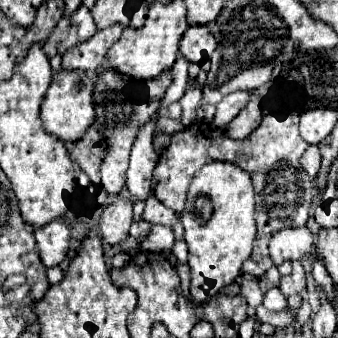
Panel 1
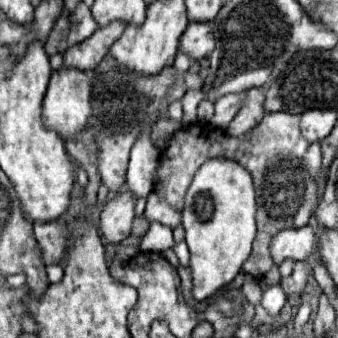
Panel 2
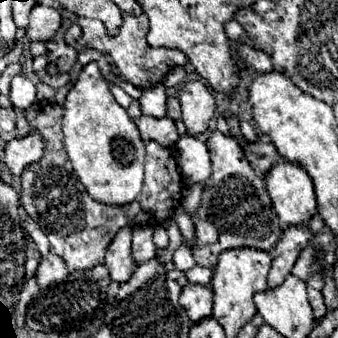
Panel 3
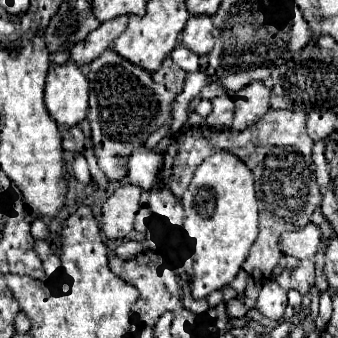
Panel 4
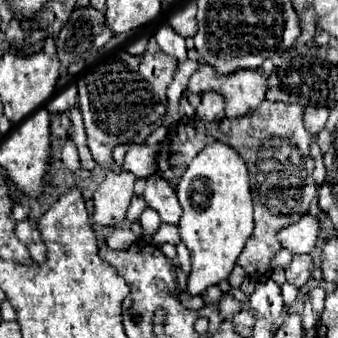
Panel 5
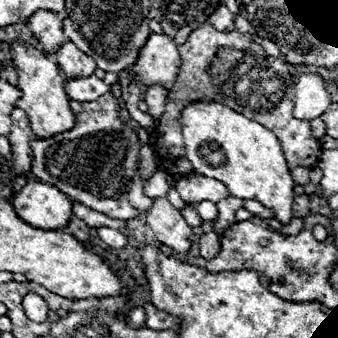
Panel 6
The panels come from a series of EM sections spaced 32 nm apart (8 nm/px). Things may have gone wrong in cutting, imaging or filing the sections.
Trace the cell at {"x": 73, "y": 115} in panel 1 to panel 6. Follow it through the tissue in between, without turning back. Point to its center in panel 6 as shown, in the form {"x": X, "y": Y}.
{"x": 40, "y": 204}

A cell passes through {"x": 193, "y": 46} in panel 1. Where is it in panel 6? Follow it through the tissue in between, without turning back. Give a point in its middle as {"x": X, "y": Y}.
{"x": 74, "y": 62}

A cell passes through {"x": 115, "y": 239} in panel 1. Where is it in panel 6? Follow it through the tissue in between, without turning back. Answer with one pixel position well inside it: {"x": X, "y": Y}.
{"x": 168, "y": 224}

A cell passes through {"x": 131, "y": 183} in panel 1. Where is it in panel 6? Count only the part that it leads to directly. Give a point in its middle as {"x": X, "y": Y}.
{"x": 157, "y": 186}

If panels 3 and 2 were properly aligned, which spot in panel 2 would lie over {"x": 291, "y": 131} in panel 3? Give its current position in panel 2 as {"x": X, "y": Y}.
{"x": 42, "y": 154}

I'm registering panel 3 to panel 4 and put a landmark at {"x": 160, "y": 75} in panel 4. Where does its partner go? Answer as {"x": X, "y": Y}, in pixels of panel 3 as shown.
{"x": 215, "y": 251}

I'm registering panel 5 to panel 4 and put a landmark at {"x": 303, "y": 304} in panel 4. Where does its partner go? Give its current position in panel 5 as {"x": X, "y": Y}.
{"x": 297, "y": 298}

